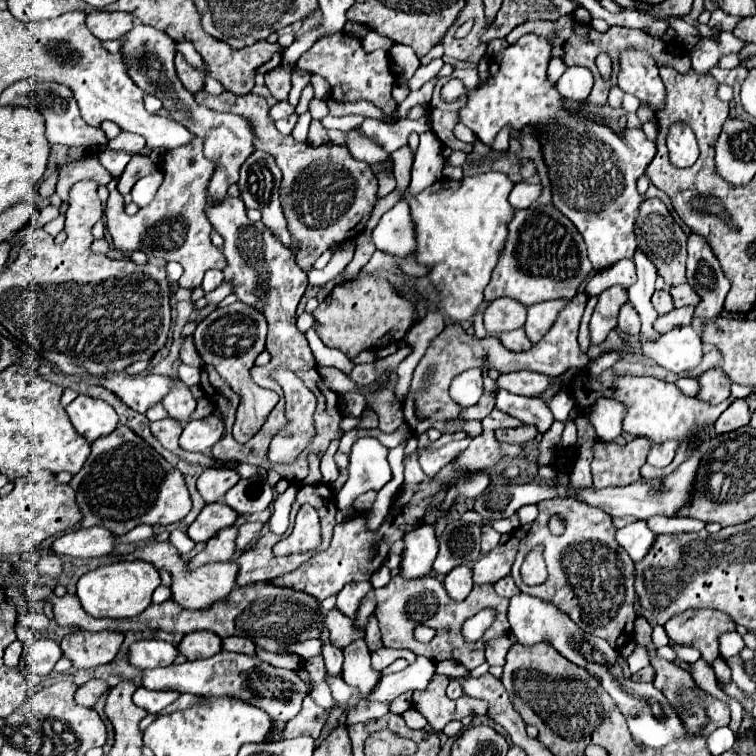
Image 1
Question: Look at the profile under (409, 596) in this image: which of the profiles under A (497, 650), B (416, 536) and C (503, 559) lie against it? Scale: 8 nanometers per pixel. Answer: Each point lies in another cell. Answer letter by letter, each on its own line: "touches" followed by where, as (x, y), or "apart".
A: touches (492, 639)
B: touches (412, 578)
C: touches (485, 583)

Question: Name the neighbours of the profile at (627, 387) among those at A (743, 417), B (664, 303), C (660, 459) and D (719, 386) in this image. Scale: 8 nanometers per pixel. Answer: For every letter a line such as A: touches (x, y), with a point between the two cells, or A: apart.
A: touches (721, 412)
B: apart
C: touches (672, 459)
D: touches (710, 403)

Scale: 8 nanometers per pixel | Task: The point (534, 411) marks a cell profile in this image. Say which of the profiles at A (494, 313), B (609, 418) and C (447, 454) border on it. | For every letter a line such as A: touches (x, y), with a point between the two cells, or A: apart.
A: apart
B: apart
C: apart

